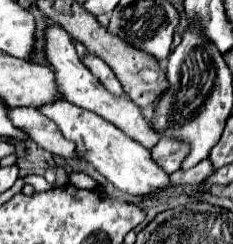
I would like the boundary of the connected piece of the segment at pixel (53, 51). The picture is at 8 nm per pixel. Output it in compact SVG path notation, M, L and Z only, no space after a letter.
M48 24L44 30L44 60L54 70L56 86L64 94L66 100L74 102L80 108L100 114L102 118L106 118L108 122L118 126L122 132L126 132L130 138L142 142L142 146L146 146L146 148L150 148L158 142L158 134L154 134L154 130L150 130L150 122L142 116L140 108L134 102L130 102L130 98L126 98L126 94L122 98L118 98L118 96L112 96L110 92L106 92L106 88L98 82L98 78L94 78L90 74L90 70L78 58L74 42L68 36L68 32L58 24Z

